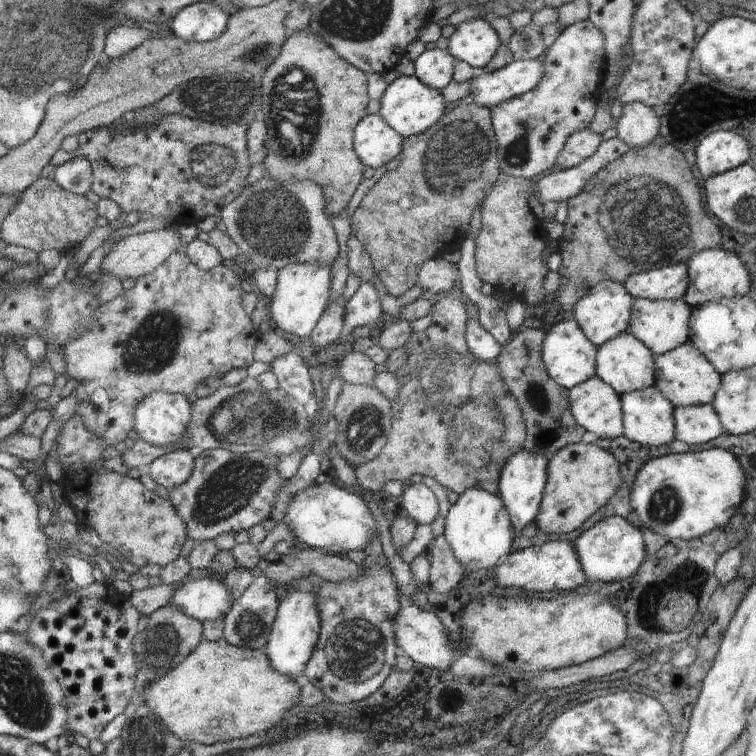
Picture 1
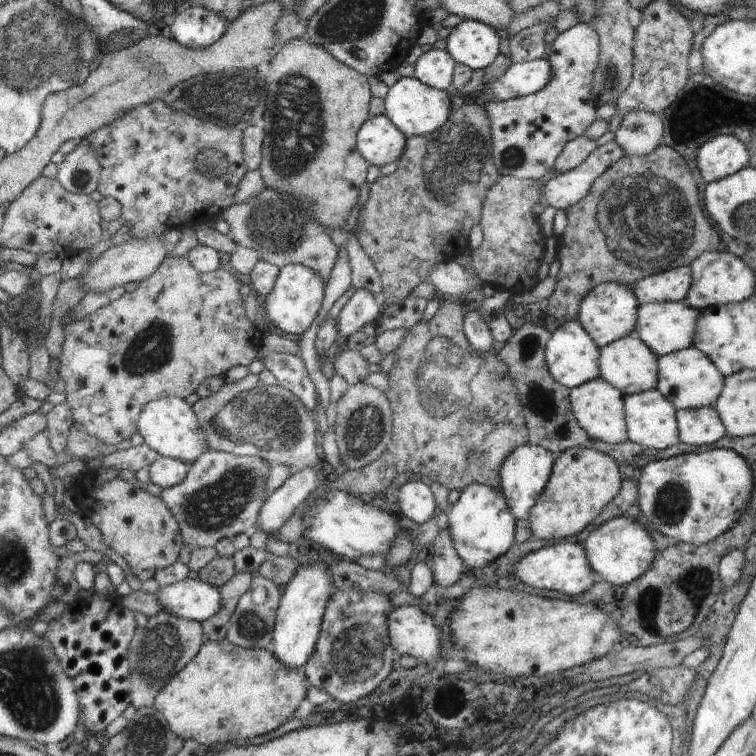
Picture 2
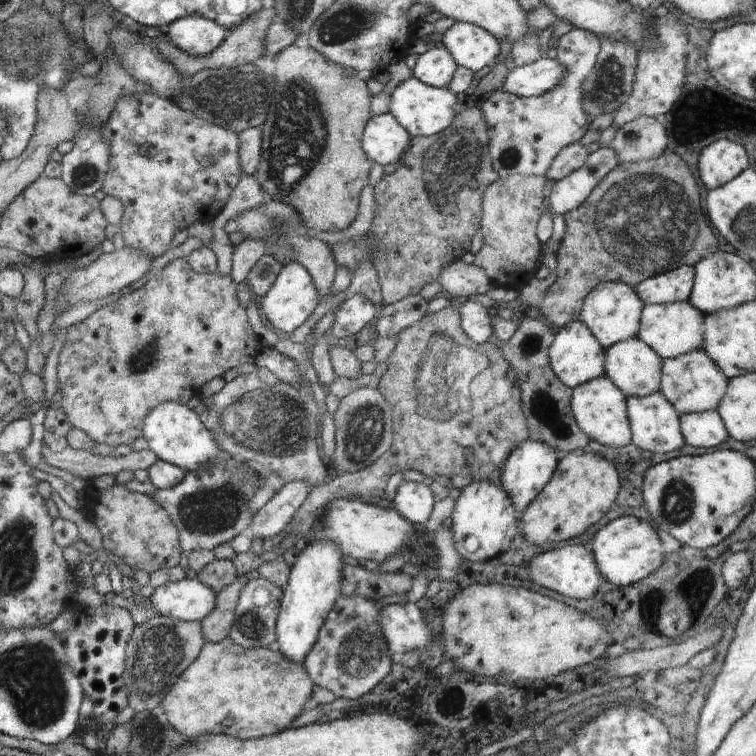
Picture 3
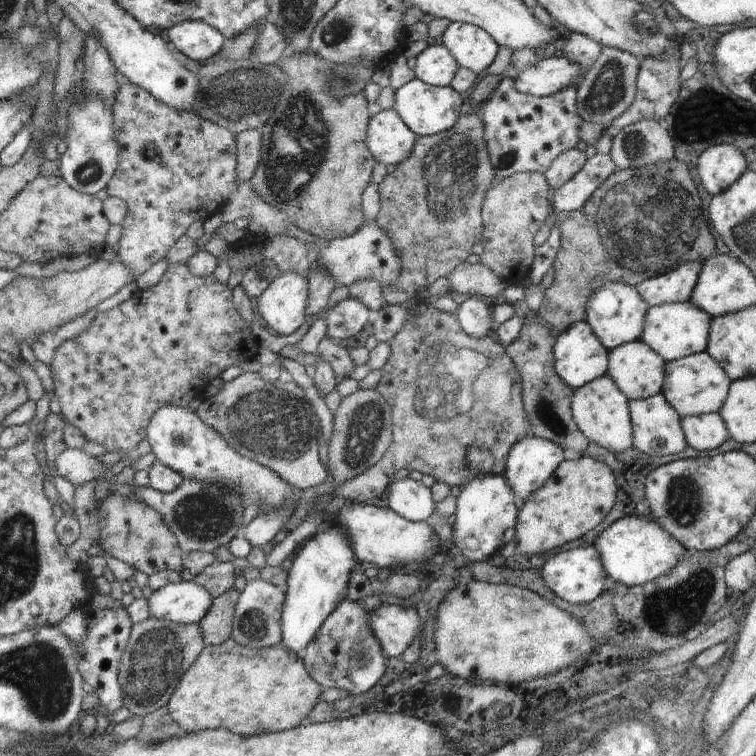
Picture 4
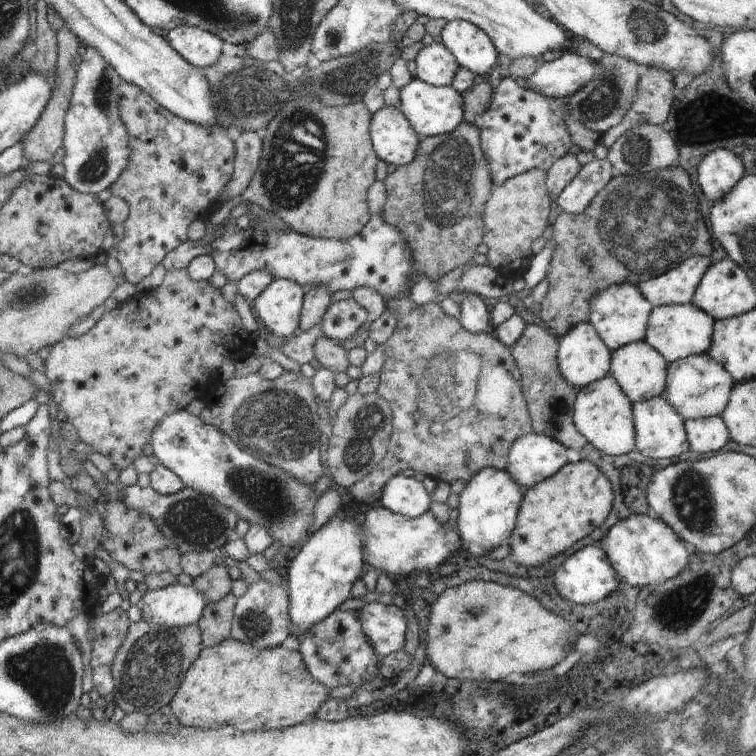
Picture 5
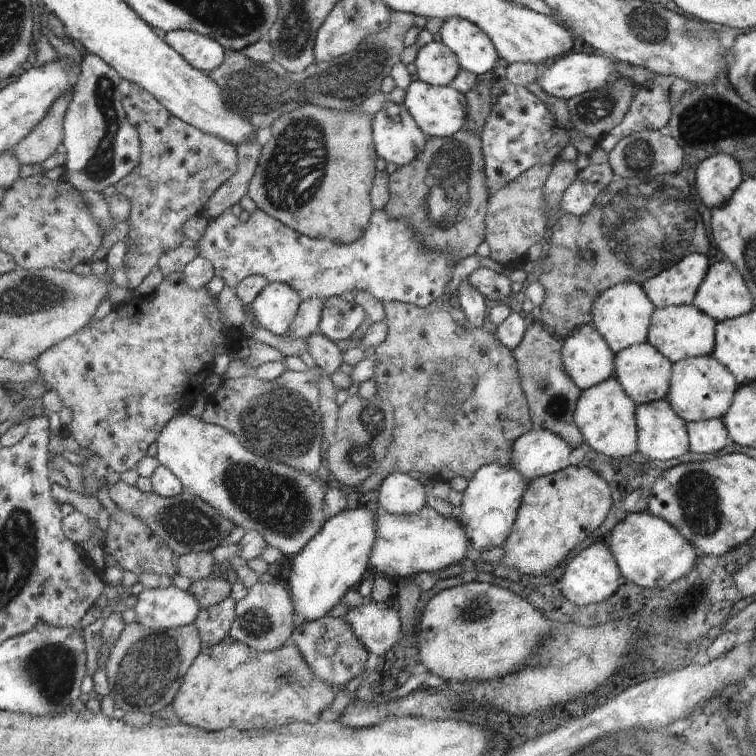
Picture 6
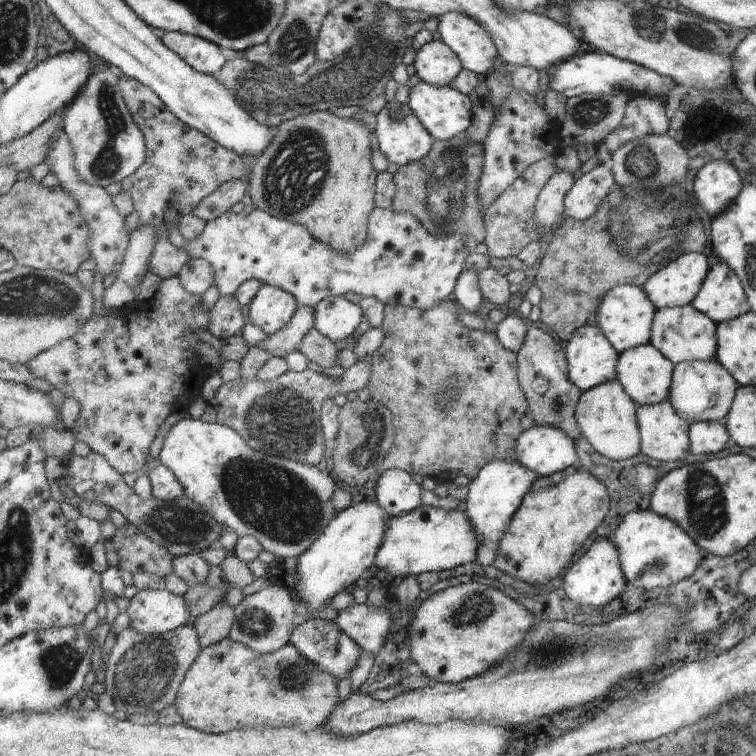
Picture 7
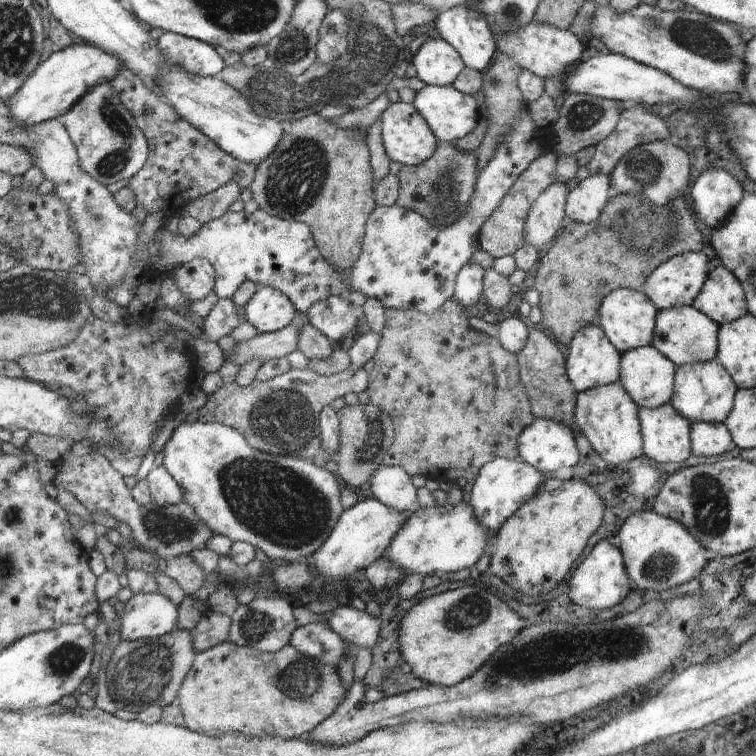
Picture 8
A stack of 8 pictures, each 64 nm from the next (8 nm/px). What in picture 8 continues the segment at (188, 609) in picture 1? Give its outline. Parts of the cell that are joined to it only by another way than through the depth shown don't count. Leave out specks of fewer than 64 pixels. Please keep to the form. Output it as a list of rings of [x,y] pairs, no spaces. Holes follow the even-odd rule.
[[[159,592],[134,595],[123,611],[119,618],[122,641],[158,638],[176,628],[177,606]]]

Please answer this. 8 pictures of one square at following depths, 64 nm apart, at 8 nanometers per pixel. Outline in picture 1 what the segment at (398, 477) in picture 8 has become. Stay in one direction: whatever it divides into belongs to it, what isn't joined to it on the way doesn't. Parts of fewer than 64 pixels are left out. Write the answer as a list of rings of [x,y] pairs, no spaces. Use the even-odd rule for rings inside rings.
[[[408,483],[397,500],[400,512],[415,521],[418,526],[430,524],[439,515],[436,495],[424,483]]]

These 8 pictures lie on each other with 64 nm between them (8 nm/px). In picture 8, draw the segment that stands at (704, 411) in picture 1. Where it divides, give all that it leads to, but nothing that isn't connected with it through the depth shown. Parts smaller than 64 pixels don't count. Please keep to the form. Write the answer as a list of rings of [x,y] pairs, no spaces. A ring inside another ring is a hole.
[[[691,423],[691,451],[697,457],[723,458],[734,448],[734,442],[724,423]]]

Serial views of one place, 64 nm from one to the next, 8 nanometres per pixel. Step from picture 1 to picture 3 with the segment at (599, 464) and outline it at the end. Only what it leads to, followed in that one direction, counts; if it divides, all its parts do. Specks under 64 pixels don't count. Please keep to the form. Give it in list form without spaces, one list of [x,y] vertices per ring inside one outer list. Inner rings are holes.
[[[576,452],[560,459],[556,465],[552,478],[548,484],[534,497],[534,500],[520,514],[520,532],[525,538],[525,545],[541,547],[542,544],[560,542],[560,540],[572,540],[584,534],[591,526],[594,526],[614,504],[618,491],[620,490],[620,479],[617,468],[600,456],[597,452]]]

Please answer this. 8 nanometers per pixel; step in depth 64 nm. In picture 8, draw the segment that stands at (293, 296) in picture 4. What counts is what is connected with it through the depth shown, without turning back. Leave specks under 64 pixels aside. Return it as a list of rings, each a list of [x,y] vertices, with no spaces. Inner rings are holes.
[[[260,287],[244,305],[244,314],[259,333],[271,333],[290,325],[297,310],[278,290]]]

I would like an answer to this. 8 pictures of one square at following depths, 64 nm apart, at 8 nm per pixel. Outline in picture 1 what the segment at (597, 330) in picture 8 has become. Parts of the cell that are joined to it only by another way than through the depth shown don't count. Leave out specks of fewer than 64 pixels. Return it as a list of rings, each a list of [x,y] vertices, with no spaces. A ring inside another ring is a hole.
[[[574,319],[558,322],[550,328],[544,337],[542,348],[541,357],[546,372],[561,387],[570,390],[595,376],[597,346],[586,338]]]

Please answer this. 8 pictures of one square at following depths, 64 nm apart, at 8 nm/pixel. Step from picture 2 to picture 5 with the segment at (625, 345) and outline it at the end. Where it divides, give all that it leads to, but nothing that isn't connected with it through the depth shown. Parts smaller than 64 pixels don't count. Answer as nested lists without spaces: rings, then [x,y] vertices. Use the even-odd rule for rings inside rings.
[[[640,341],[627,344],[617,351],[611,351],[609,374],[614,377],[622,392],[635,403],[662,396],[666,389],[667,366],[667,360],[659,352],[646,341]]]

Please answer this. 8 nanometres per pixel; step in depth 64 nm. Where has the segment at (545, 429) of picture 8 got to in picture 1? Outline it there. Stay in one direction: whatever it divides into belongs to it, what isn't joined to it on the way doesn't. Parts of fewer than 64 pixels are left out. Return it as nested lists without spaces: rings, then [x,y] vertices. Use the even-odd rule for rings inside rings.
[[[522,448],[509,456],[500,470],[498,495],[508,511],[516,536],[520,536],[522,528],[532,524],[536,518],[546,486],[548,461],[545,456]]]

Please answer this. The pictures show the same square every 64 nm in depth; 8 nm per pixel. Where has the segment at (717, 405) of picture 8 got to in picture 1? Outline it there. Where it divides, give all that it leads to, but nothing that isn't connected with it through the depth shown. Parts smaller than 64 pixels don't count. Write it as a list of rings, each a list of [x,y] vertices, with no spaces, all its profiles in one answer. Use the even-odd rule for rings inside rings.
[[[690,341],[655,357],[654,378],[656,388],[675,407],[712,405],[722,380],[712,363]]]

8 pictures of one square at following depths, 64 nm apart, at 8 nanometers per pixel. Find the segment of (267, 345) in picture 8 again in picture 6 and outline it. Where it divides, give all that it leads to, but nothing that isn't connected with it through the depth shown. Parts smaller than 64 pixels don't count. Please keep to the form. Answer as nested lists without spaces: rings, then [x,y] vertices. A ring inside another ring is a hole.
[[[310,298],[310,300],[302,301],[302,304],[294,318],[294,322],[290,324],[285,338],[298,338],[303,340],[316,333],[322,318],[322,308],[324,308],[326,298]]]

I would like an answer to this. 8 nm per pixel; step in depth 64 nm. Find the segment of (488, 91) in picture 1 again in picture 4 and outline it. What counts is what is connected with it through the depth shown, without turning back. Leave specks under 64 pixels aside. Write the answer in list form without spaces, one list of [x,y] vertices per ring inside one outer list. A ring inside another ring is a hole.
[[[550,53],[534,66],[518,73],[513,80],[514,89],[532,97],[547,97],[563,91],[565,88],[578,86],[585,77],[579,64],[566,57]]]

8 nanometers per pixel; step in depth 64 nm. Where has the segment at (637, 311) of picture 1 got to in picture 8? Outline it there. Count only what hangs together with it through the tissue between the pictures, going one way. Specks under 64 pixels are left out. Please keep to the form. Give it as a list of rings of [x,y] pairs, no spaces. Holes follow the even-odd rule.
[[[692,305],[674,307],[659,311],[655,318],[654,336],[651,345],[658,349],[668,360],[677,367],[695,362],[714,361],[718,352],[719,324],[710,320],[703,312],[697,311]],[[688,346],[698,346],[698,354],[690,354]]]

